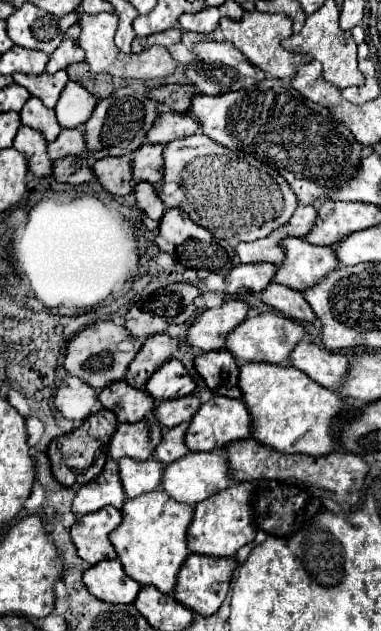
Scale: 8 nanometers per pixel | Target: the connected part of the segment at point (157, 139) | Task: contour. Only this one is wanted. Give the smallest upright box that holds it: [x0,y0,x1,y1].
[148,111,200,145]

